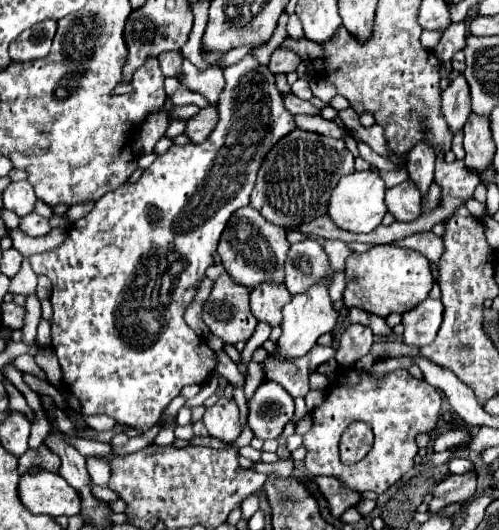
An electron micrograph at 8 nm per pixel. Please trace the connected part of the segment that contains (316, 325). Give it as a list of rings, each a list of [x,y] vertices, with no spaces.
[[[324,279],[312,287],[308,287],[308,291],[294,295],[292,301],[288,305],[284,305],[284,321],[282,321],[282,335],[278,339],[278,347],[280,351],[276,353],[278,357],[302,357],[306,355],[314,345],[316,339],[324,333],[330,333],[338,321],[338,311],[334,309],[334,303],[330,299],[330,279]]]

